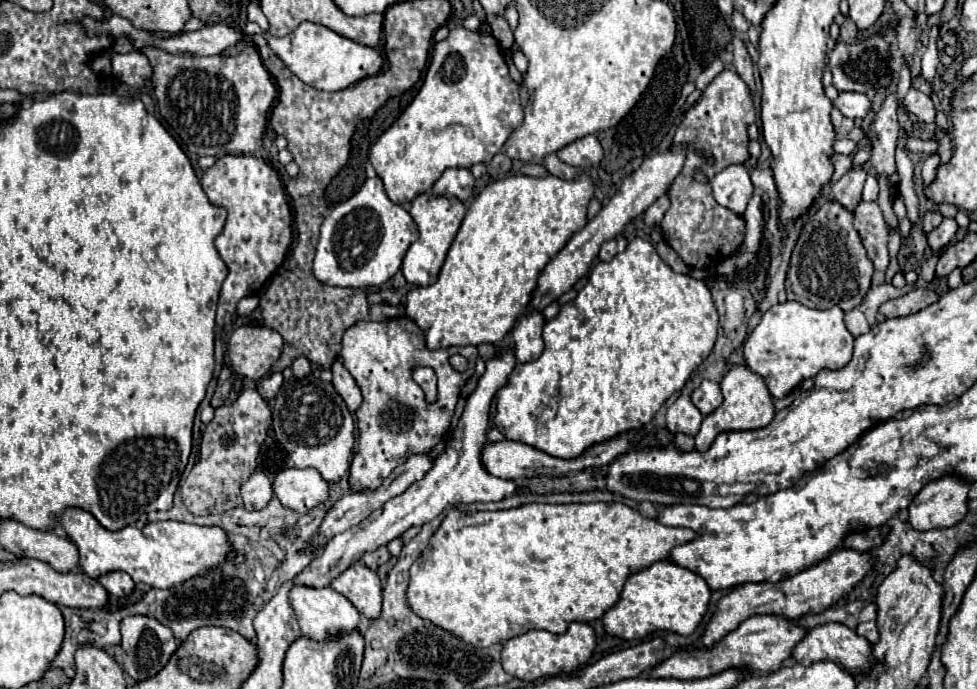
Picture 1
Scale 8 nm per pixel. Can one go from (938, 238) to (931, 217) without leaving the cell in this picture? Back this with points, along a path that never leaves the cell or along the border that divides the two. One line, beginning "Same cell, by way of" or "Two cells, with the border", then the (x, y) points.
Two cells, with the border (927, 234), (930, 231), (936, 229), (936, 227), (938, 227), (938, 225), (940, 225), (940, 223), (942, 223), (942, 221), (945, 218)

